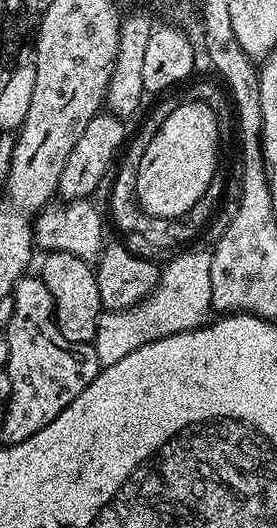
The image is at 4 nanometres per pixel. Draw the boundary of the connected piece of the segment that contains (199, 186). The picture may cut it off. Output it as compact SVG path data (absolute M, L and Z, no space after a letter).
M184 100L171 112L139 162L137 201L156 218L181 218L207 192L207 184L218 177L216 114L205 100Z

